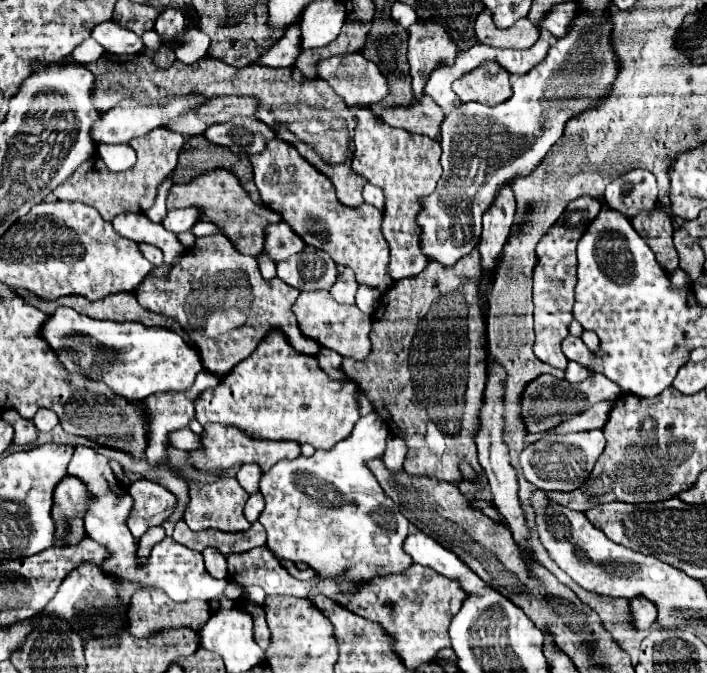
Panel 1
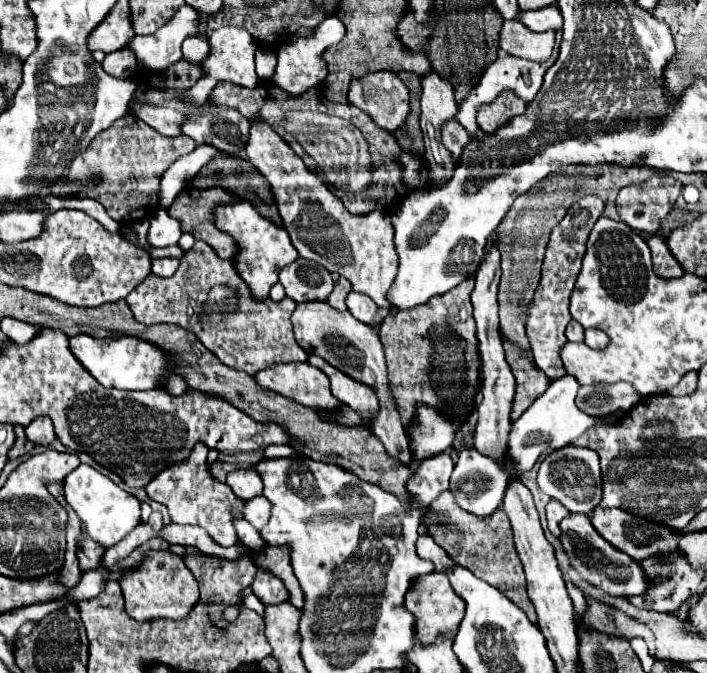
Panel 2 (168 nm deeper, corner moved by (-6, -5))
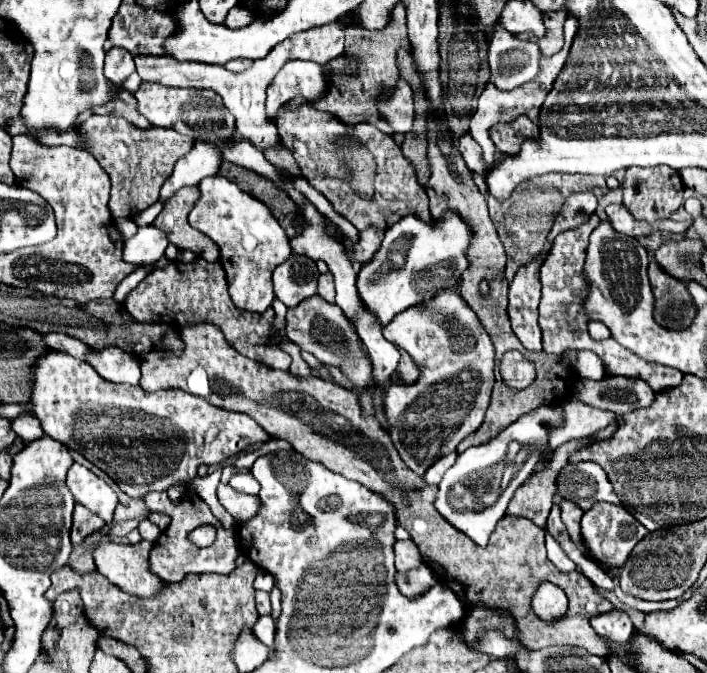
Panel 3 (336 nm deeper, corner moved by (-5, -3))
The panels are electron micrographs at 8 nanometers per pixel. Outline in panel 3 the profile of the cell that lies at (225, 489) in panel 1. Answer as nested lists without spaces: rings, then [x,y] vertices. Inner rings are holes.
[[[187,488],[185,494],[179,498],[179,502],[173,502],[167,492],[149,492],[145,494],[145,504],[151,512],[161,512],[171,518],[169,526],[159,538],[159,546],[163,550],[153,550],[151,552],[151,568],[157,572],[157,576],[169,580],[169,582],[181,582],[185,574],[199,574],[199,572],[217,572],[217,574],[229,574],[235,568],[235,558],[241,554],[241,544],[239,536],[235,530],[225,530],[221,522],[211,514],[209,506],[195,494],[193,488]],[[201,524],[211,524],[217,528],[217,540],[209,548],[196,547],[189,539],[187,534],[201,526]]]

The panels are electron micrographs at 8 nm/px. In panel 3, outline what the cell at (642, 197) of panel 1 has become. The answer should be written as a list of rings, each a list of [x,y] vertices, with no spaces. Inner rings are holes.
[[[633,166],[627,170],[623,180],[623,206],[635,220],[643,222],[657,222],[669,218],[681,204],[683,204],[683,182],[677,170],[669,166],[653,166],[653,168],[639,168]]]

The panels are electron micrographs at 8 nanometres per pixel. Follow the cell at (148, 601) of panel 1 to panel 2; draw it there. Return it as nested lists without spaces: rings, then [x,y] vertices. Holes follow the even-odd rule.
[[[150,550],[142,558],[138,566],[132,566],[124,572],[124,576],[118,580],[124,600],[126,600],[126,612],[138,620],[156,620],[156,618],[170,618],[170,620],[182,620],[190,614],[194,604],[198,602],[198,584],[192,576],[192,572],[186,568],[180,556],[174,552],[156,552]]]

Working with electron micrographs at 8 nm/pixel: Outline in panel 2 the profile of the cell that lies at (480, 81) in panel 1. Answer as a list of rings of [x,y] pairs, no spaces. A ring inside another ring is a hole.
[[[504,92],[498,96],[498,100],[494,104],[480,108],[478,126],[480,126],[480,130],[494,134],[494,130],[498,130],[498,126],[504,126],[506,122],[510,122],[510,118],[524,114],[524,110],[526,110],[524,100],[520,100],[512,92]]]

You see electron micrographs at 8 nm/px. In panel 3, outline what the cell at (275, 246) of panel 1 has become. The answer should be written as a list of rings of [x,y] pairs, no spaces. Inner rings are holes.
[[[217,174],[201,180],[199,190],[201,198],[189,214],[189,224],[217,242],[221,250],[221,266],[227,272],[229,294],[233,302],[241,310],[265,312],[275,298],[271,282],[273,268],[285,262],[291,254],[291,244],[285,230],[279,226],[263,202],[243,192],[225,176]]]

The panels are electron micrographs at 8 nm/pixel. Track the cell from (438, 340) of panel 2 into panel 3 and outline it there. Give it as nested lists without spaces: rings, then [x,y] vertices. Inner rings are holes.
[[[397,346],[397,350],[401,352],[401,360],[399,360],[399,366],[397,366],[397,376],[399,376],[401,382],[413,384],[421,376],[421,370],[419,370],[419,366],[413,362],[413,358],[403,348]]]

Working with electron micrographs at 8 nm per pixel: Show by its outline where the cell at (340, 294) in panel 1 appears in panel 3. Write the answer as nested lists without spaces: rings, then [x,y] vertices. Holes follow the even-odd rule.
[[[331,272],[321,274],[317,294],[319,294],[323,300],[327,300],[327,302],[335,302],[335,280],[333,280],[333,274],[331,274]]]

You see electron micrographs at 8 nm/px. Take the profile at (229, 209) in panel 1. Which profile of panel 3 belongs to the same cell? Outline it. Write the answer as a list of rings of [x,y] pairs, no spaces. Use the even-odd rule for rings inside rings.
[[[181,188],[181,192],[175,192],[171,200],[165,202],[165,208],[155,218],[155,226],[163,228],[169,236],[169,242],[179,246],[181,250],[191,250],[197,256],[205,260],[219,260],[219,250],[209,236],[203,236],[201,232],[193,230],[187,222],[189,212],[197,204],[197,198],[201,196],[199,188]]]

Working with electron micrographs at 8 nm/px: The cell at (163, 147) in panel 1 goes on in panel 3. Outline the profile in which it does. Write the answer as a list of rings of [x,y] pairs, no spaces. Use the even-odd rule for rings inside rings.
[[[91,114],[81,122],[79,128],[83,150],[91,152],[101,168],[111,178],[111,198],[109,198],[109,212],[113,218],[121,216],[135,216],[157,202],[161,184],[169,172],[173,172],[173,164],[185,156],[193,148],[193,138],[183,136],[171,128],[137,128],[129,124],[121,116],[97,116]],[[129,204],[129,210],[127,210]]]

